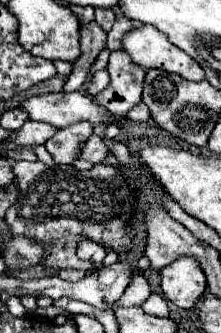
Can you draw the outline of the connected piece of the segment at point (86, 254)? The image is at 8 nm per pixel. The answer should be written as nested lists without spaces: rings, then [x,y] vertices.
[[[82,239],[78,243],[78,259],[82,261],[92,261],[92,263],[102,263],[102,259],[106,257],[106,249],[88,241],[88,239]]]

